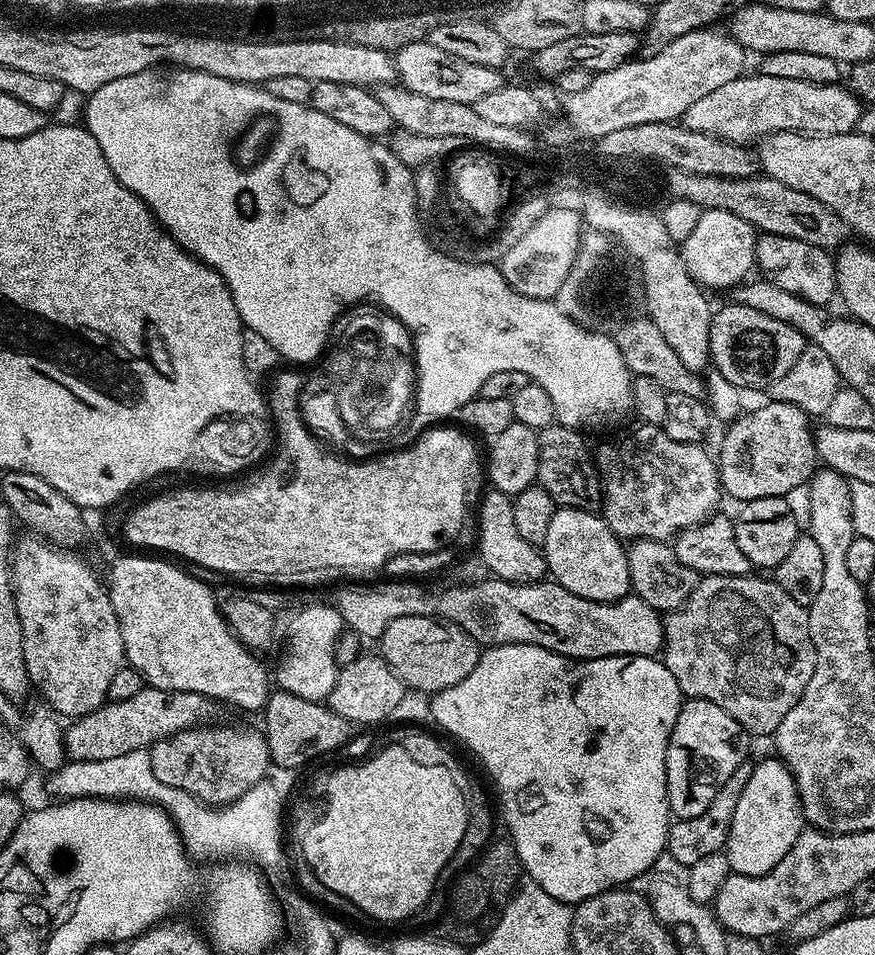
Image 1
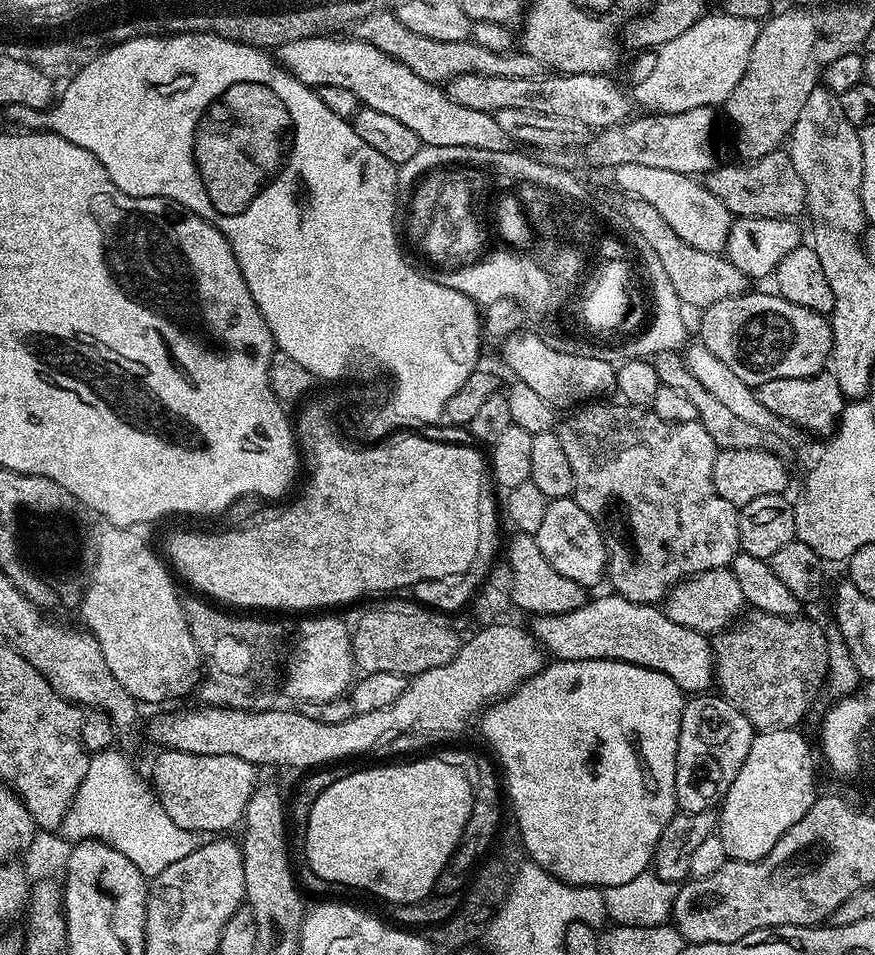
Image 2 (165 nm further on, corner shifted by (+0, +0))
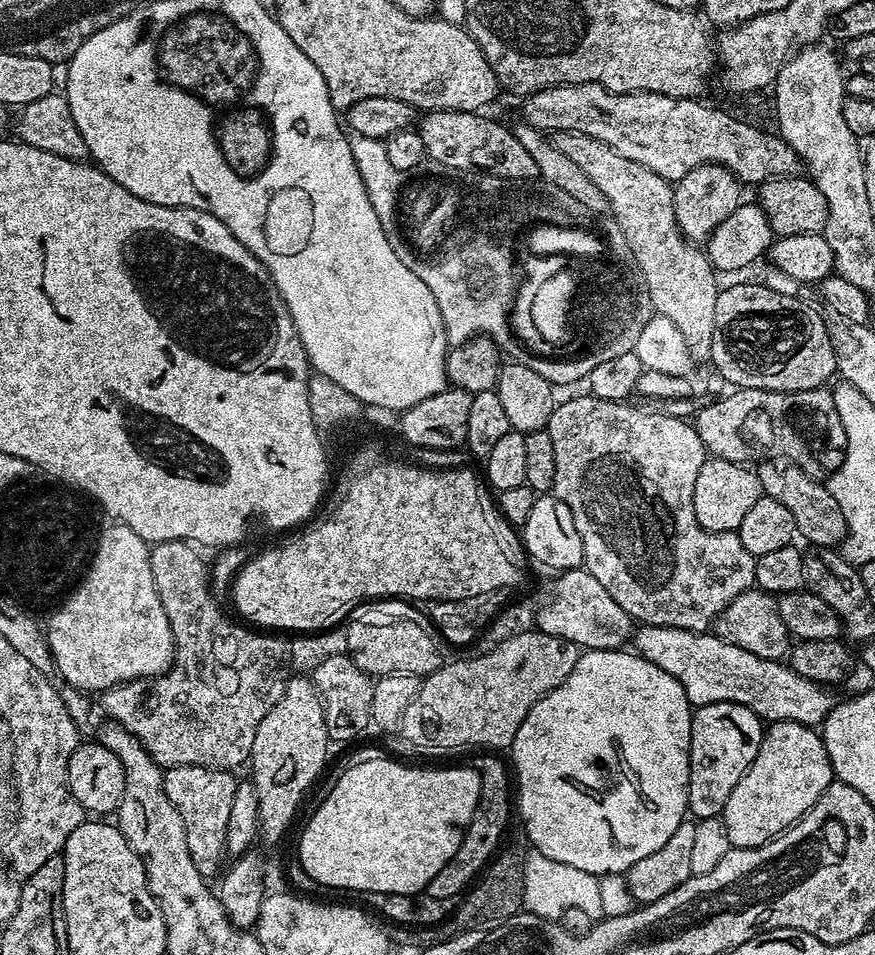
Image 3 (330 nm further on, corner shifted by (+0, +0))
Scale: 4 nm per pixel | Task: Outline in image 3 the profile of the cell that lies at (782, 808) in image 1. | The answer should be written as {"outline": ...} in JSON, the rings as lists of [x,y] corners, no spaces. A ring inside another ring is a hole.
{"outline":[[[777,720],[764,729],[754,762],[734,786],[722,819],[733,848],[760,848],[796,824],[834,783],[834,773],[821,733],[793,720]]]}

